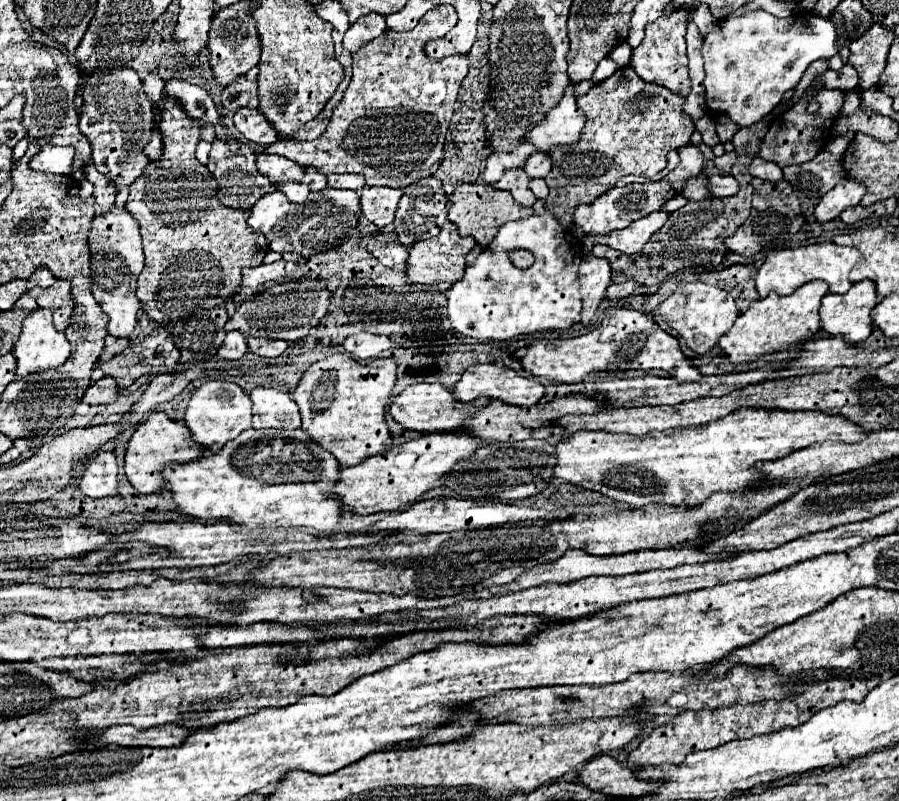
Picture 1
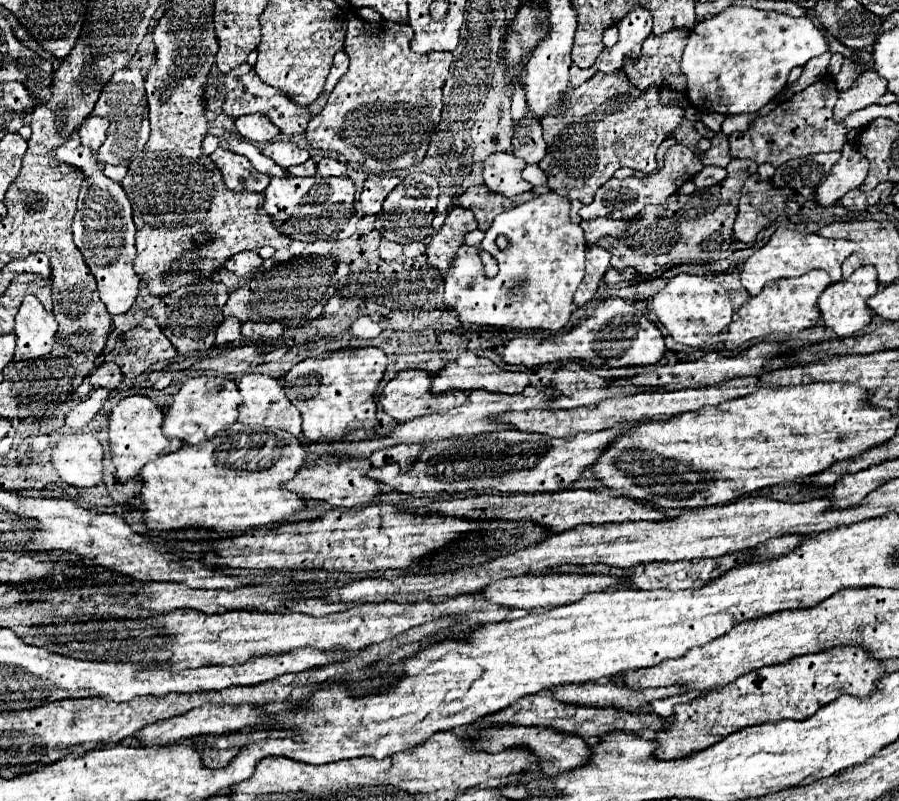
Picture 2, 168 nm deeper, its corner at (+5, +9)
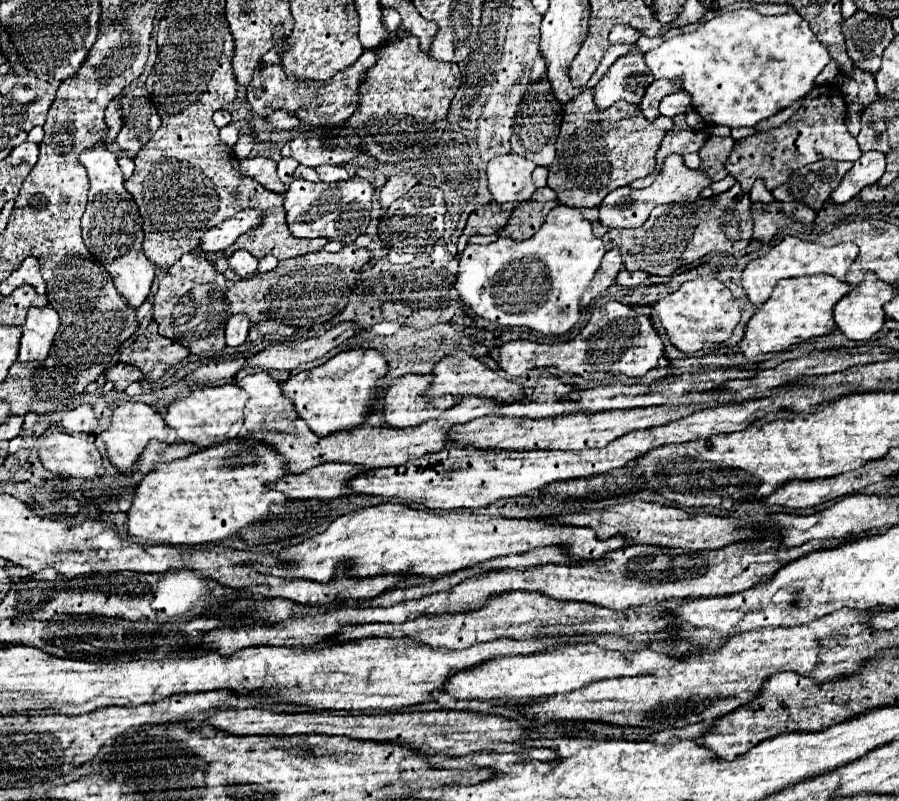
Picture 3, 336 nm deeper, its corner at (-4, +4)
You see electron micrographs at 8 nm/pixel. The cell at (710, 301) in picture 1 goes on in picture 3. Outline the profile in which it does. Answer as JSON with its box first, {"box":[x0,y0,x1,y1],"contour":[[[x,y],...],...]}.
{"box":[653,276,741,354],"contour":[[[699,276],[691,282],[681,284],[679,290],[671,292],[669,296],[665,296],[663,300],[659,300],[653,310],[657,312],[669,342],[685,352],[685,354],[695,354],[699,350],[709,350],[715,344],[721,344],[725,340],[729,340],[729,336],[733,334],[733,328],[739,324],[741,320],[741,310],[737,300],[733,298],[731,290],[709,276]]]}

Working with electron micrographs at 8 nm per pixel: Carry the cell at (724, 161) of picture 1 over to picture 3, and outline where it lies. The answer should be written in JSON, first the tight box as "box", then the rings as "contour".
{"box":[699,136,735,182],"contour":[[[709,136],[705,146],[699,150],[701,156],[701,166],[699,170],[711,178],[711,182],[723,180],[727,176],[725,172],[725,160],[729,158],[733,150],[735,140],[733,138],[719,138],[719,136]]]}

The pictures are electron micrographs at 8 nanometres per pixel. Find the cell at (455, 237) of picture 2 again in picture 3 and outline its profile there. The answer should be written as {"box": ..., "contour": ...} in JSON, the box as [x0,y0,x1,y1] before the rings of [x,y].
{"box":[459,202,519,252],"contour":[[[491,202],[487,206],[481,206],[479,210],[475,210],[467,220],[467,228],[465,228],[463,236],[459,238],[459,252],[465,248],[467,238],[473,234],[497,234],[497,230],[509,222],[509,216],[517,206],[519,204],[511,204],[511,202],[507,202],[507,204]]]}

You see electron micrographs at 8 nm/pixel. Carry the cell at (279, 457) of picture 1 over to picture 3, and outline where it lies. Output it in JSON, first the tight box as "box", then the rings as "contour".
{"box":[127,440,285,546],"contour":[[[239,440],[225,442],[217,446],[209,446],[197,454],[191,454],[181,460],[173,460],[169,464],[157,464],[143,480],[137,484],[131,500],[131,508],[127,512],[127,534],[135,538],[145,538],[143,542],[153,544],[173,544],[173,546],[201,546],[217,540],[225,540],[227,536],[235,536],[241,528],[251,526],[261,520],[271,504],[285,504],[285,496],[269,490],[265,482],[281,478],[283,458],[275,454],[273,448],[267,448],[255,440]]]}

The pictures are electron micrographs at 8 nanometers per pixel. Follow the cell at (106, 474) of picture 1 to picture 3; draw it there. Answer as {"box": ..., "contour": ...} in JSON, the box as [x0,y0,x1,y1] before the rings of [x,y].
{"box":[41,432,103,480],"contour":[[[51,432],[51,438],[45,440],[47,444],[55,442],[55,450],[47,452],[45,446],[41,448],[41,462],[47,470],[55,474],[73,476],[79,480],[93,480],[99,478],[103,456],[93,442],[87,442],[79,436],[69,436],[65,432]]]}

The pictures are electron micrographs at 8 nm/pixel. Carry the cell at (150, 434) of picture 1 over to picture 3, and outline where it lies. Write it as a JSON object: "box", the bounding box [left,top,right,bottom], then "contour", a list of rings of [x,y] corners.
{"box":[101,400,165,472],"contour":[[[113,400],[113,402],[107,402],[109,408],[113,410],[113,416],[111,416],[111,424],[105,432],[101,432],[101,440],[105,444],[105,450],[107,450],[107,458],[111,460],[113,466],[117,466],[119,470],[127,472],[135,466],[135,462],[139,460],[141,452],[145,450],[147,442],[155,436],[159,436],[165,428],[165,422],[161,418],[161,414],[155,412],[153,406],[147,406],[143,402],[129,402],[129,400]]]}

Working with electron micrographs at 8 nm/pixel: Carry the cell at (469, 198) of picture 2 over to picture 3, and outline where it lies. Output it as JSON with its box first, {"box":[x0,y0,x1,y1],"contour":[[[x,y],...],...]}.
{"box":[497,202,557,240],"contour":[[[523,202],[519,208],[513,210],[511,220],[505,228],[501,228],[497,234],[499,236],[509,236],[513,240],[527,240],[539,230],[541,222],[545,220],[547,212],[553,210],[557,202]]]}

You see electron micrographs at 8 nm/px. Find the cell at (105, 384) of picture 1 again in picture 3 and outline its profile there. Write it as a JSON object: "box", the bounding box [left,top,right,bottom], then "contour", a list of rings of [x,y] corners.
{"box":[105,364,143,392],"contour":[[[117,364],[105,372],[105,378],[115,384],[117,392],[123,392],[131,382],[143,380],[143,374],[139,368],[131,366],[131,364]]]}

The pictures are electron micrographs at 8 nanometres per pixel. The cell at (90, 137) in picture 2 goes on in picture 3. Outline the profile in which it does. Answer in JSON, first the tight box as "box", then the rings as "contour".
{"box":[105,96,123,144],"contour":[[[121,96],[113,98],[113,100],[109,102],[107,110],[105,110],[105,122],[107,122],[107,126],[109,126],[107,144],[111,144],[111,142],[117,138],[117,134],[119,134],[119,130],[121,130],[121,126],[123,126],[123,114],[119,114],[119,100],[121,100]]]}

